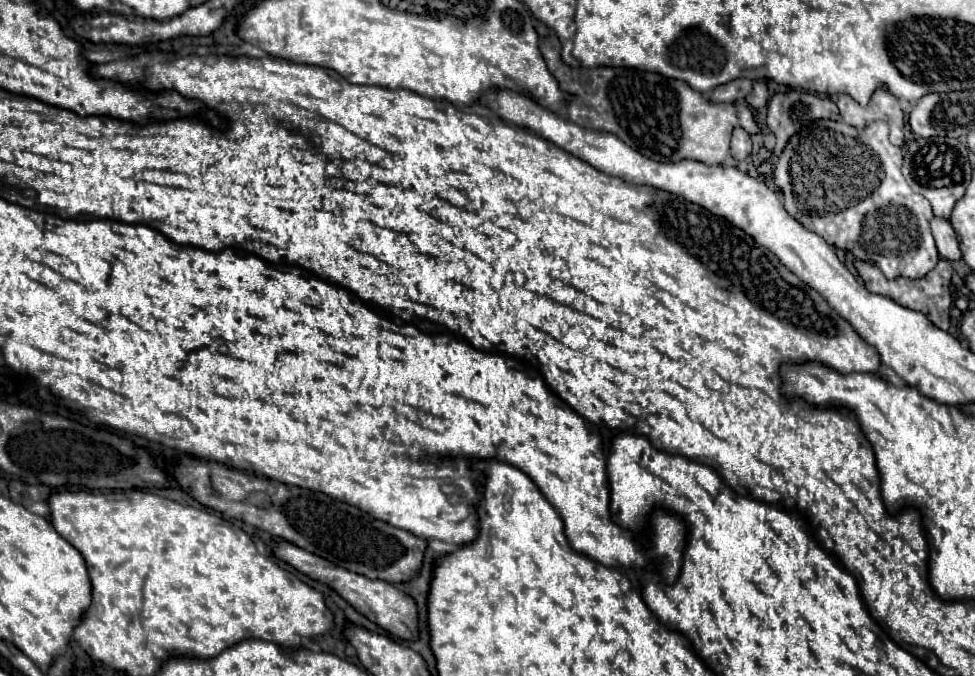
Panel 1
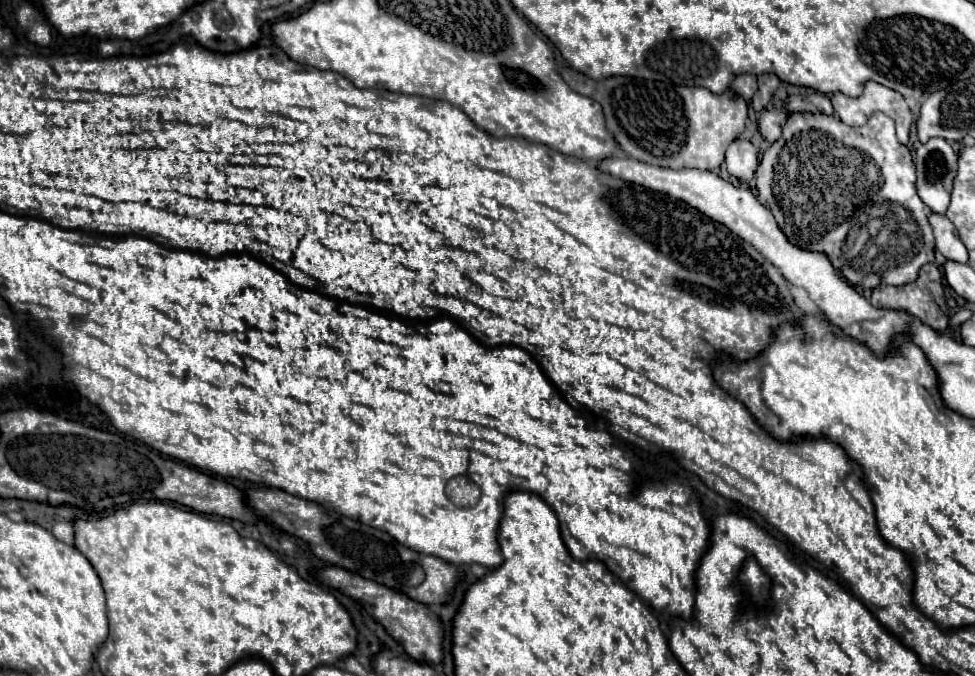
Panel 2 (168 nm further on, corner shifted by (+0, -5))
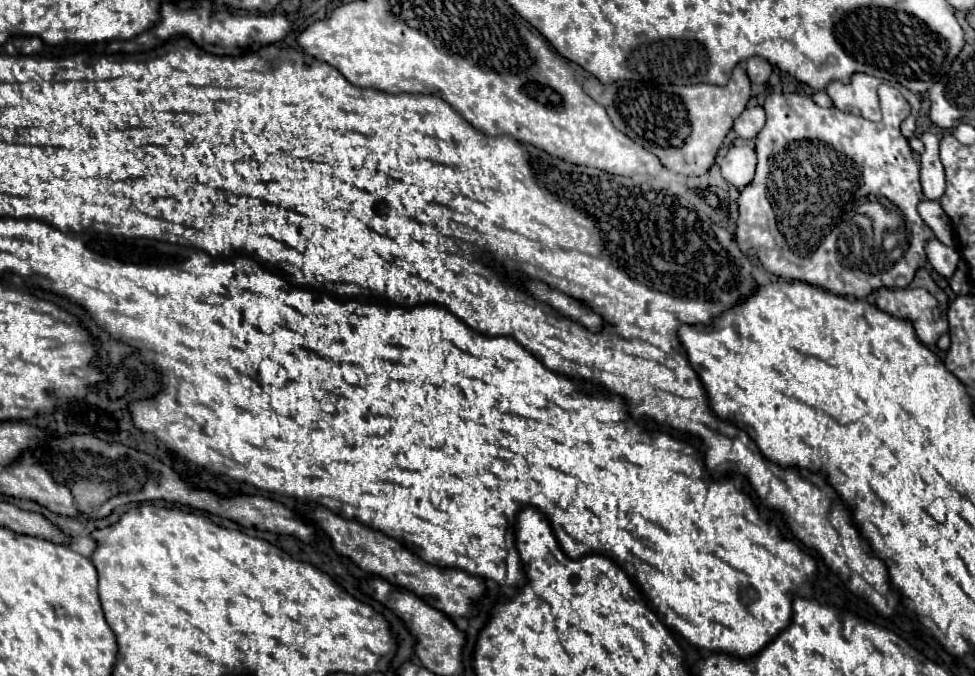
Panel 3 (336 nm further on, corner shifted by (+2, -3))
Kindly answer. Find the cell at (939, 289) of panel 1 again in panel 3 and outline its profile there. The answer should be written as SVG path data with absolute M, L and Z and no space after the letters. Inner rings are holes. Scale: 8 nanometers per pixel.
M924 267L918 269L918 273L916 273L912 285L908 285L908 289L888 289L888 287L878 289L876 291L876 307L894 317L902 317L902 319L910 321L914 325L918 339L924 345L936 345L940 335L944 335L948 331L948 319L946 319L948 299L944 295L944 291L936 287L936 283L932 281L930 273ZM914 283L922 283L922 287L914 287Z

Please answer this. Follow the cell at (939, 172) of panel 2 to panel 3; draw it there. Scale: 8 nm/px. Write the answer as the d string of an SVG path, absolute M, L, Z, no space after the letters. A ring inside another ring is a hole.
M924 133L922 137L924 153L920 159L920 183L924 189L924 197L930 201L938 201L946 189L944 167L940 161L940 139L934 133Z

